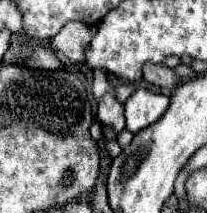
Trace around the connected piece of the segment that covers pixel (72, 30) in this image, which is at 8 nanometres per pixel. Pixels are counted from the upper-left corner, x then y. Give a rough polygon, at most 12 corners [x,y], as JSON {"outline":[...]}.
{"outline":[[69,22],[51,38],[55,52],[83,62],[95,26]]}

